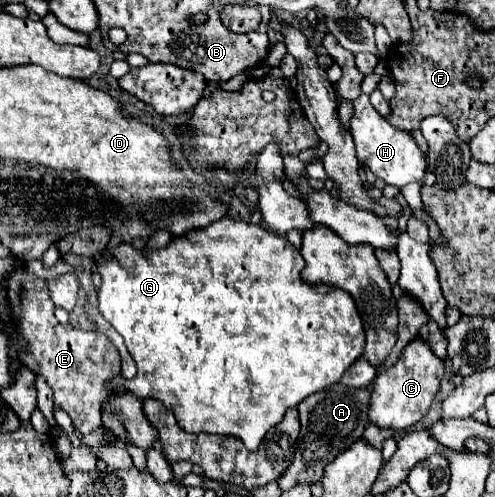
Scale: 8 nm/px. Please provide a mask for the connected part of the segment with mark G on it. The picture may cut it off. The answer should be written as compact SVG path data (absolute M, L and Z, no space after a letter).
M220 219L204 229L188 231L182 237L172 237L170 243L162 249L152 249L148 253L142 253L134 249L130 243L120 243L116 249L110 251L110 257L104 259L106 251L96 253L96 269L102 275L102 285L98 289L98 309L102 317L124 337L124 343L128 347L128 353L136 361L138 375L128 383L130 391L140 399L158 399L168 407L178 425L186 433L212 433L212 435L234 435L242 439L246 449L256 451L264 435L276 427L288 407L296 407L302 399L312 395L314 391L322 391L334 383L340 381L342 373L358 359L362 357L362 345L364 345L364 327L362 319L358 315L358 309L354 307L354 299L346 295L346 291L338 291L338 287L314 287L306 281L302 281L300 271L304 267L300 251L278 233L272 233L264 227L242 223L234 219Z

